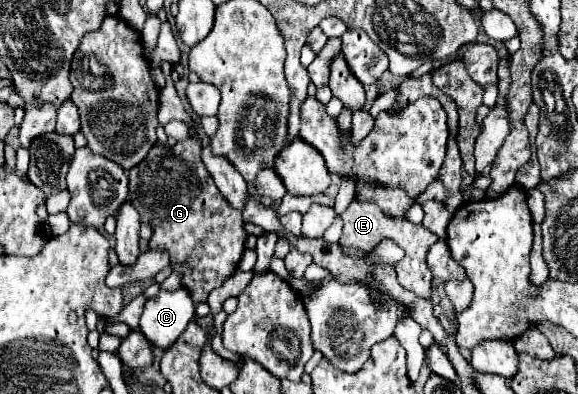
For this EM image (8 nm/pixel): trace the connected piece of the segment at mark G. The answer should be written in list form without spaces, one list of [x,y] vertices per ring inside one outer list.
[[[195,137],[185,139],[171,149],[155,145],[155,149],[151,149],[149,155],[129,171],[129,201],[139,211],[141,221],[153,227],[153,237],[149,241],[149,247],[169,251],[173,269],[183,271],[181,285],[185,285],[191,291],[195,303],[207,301],[207,295],[237,271],[247,241],[245,221],[241,217],[241,211],[231,209],[231,205],[223,201],[223,195],[213,183],[213,177],[207,173],[201,161],[199,139]]]

